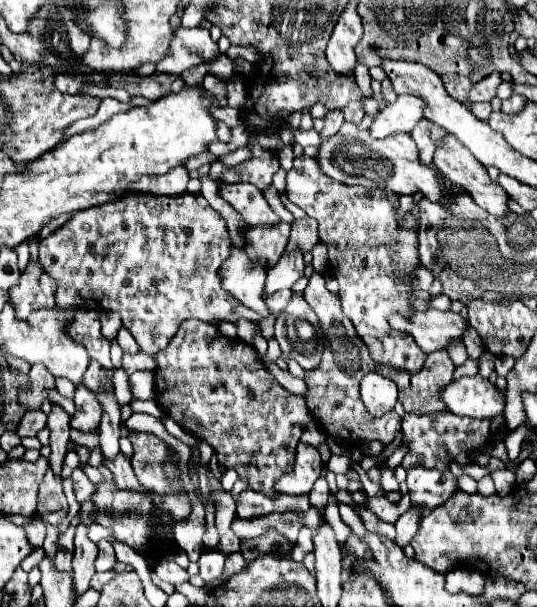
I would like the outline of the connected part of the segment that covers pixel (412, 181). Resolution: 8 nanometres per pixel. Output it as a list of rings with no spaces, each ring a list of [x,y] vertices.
[[[344,121],[336,135],[322,141],[316,153],[316,163],[328,177],[348,185],[358,185],[364,183],[364,179],[374,177],[374,189],[390,189],[396,195],[414,195],[416,191],[422,191],[430,201],[442,201],[446,197],[446,191],[438,185],[438,179],[442,177],[440,171],[436,171],[436,167],[420,165],[418,147],[406,133],[390,135],[388,139],[372,139],[368,129]]]

